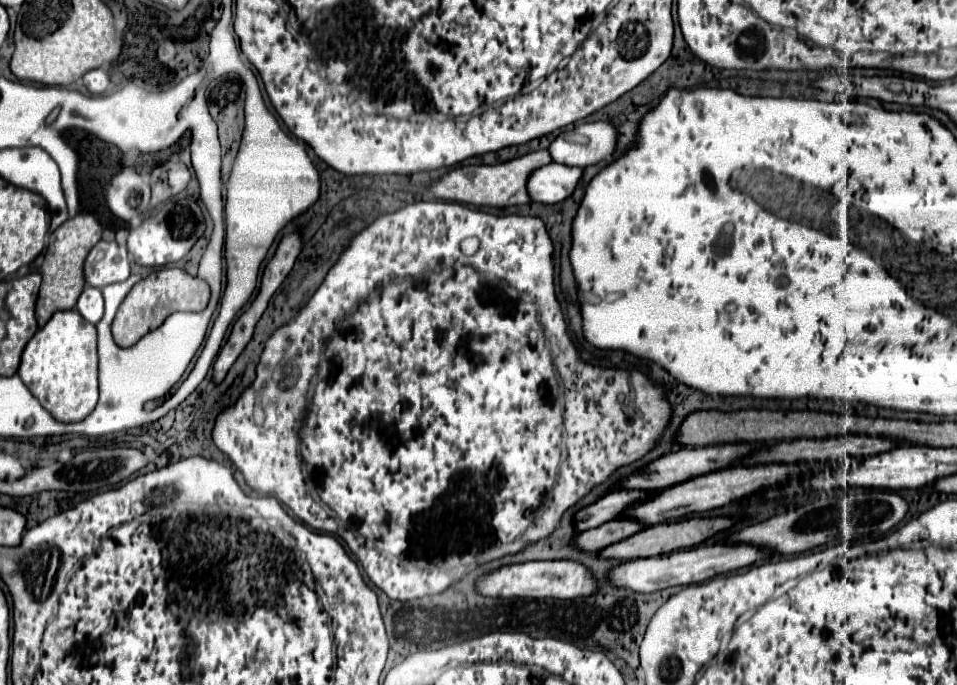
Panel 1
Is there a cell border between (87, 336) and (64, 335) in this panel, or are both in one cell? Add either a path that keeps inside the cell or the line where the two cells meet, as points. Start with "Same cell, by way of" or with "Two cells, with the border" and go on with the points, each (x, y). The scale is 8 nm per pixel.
Same cell, by way of (75, 341)

